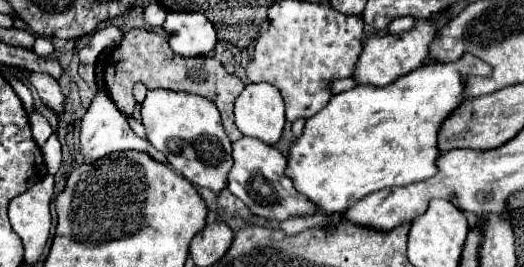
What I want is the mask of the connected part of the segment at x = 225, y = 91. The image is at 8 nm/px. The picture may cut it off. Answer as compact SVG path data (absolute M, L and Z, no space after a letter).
M133 29L133 31L127 31L121 45L115 47L111 55L107 55L103 71L105 71L105 85L107 85L109 97L125 113L133 113L135 109L135 101L129 99L129 89L133 87L133 83L143 81L147 89L163 87L171 91L187 91L187 93L207 97L221 111L223 129L227 137L231 141L237 141L241 137L241 131L233 123L233 103L239 97L245 83L237 75L227 73L223 65L213 57L205 57L205 55L203 57L179 57L167 45L165 35L147 31L147 29Z

